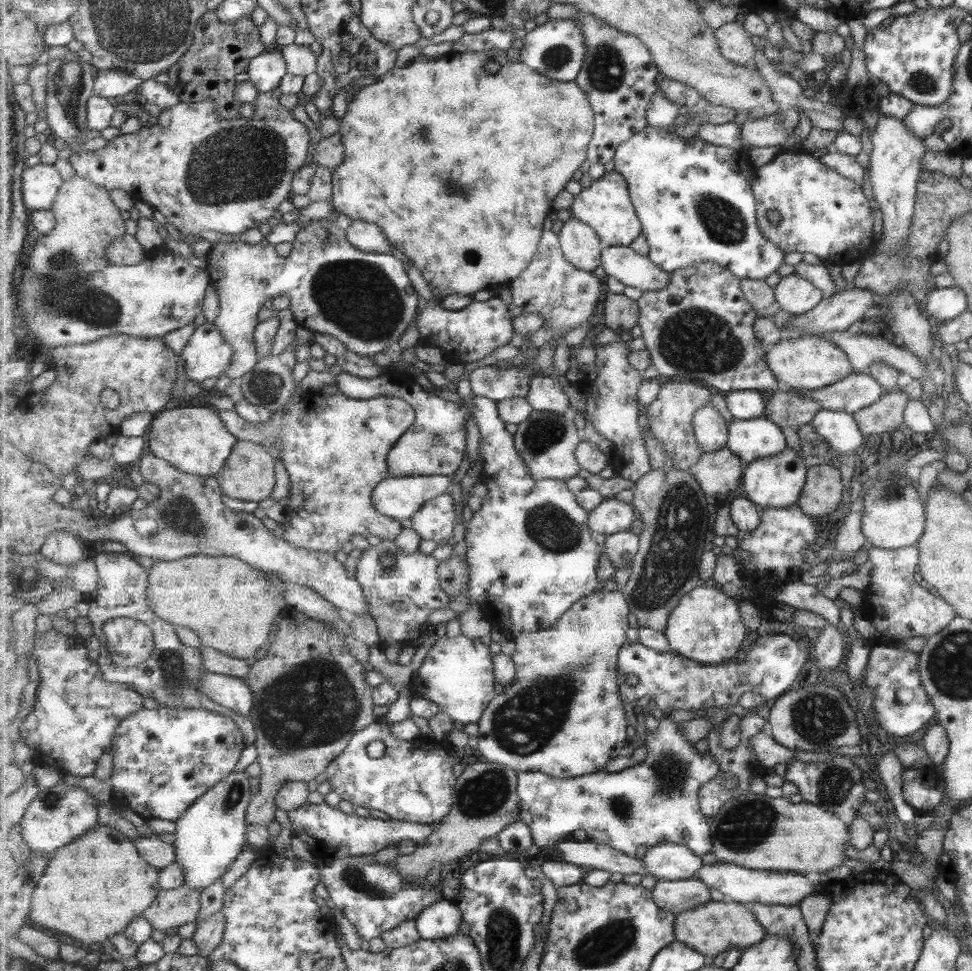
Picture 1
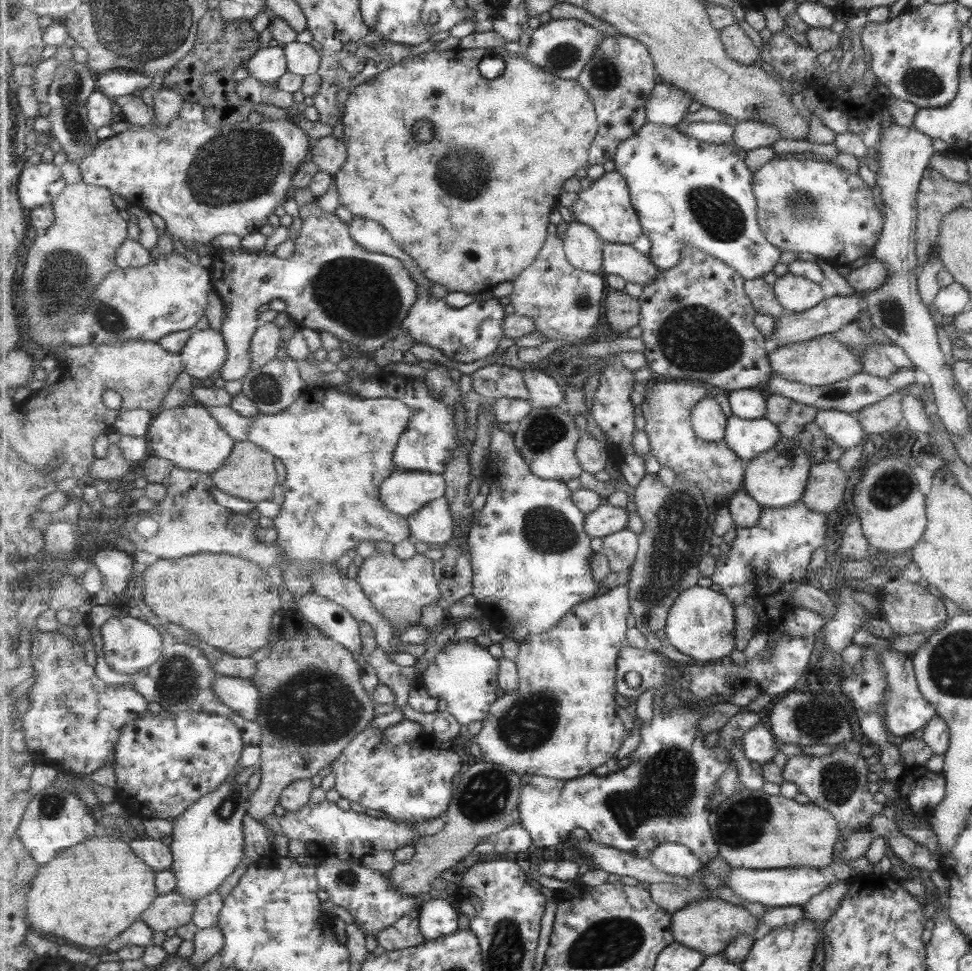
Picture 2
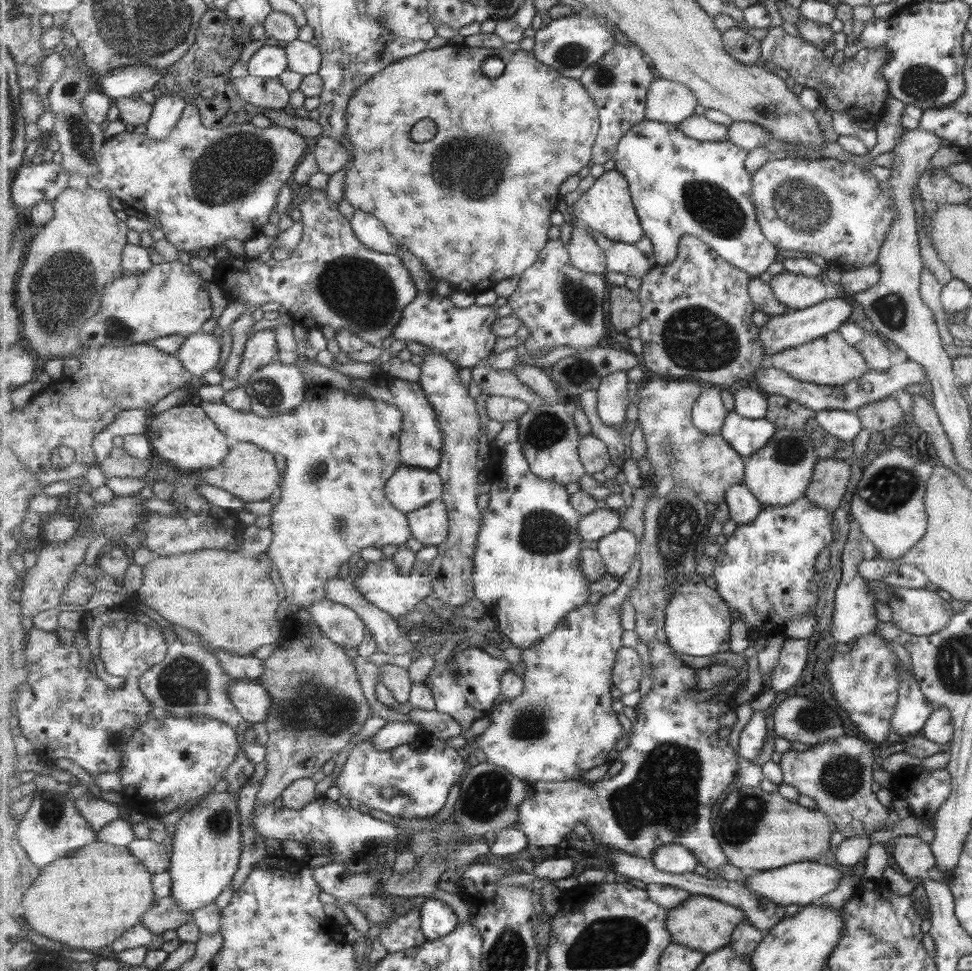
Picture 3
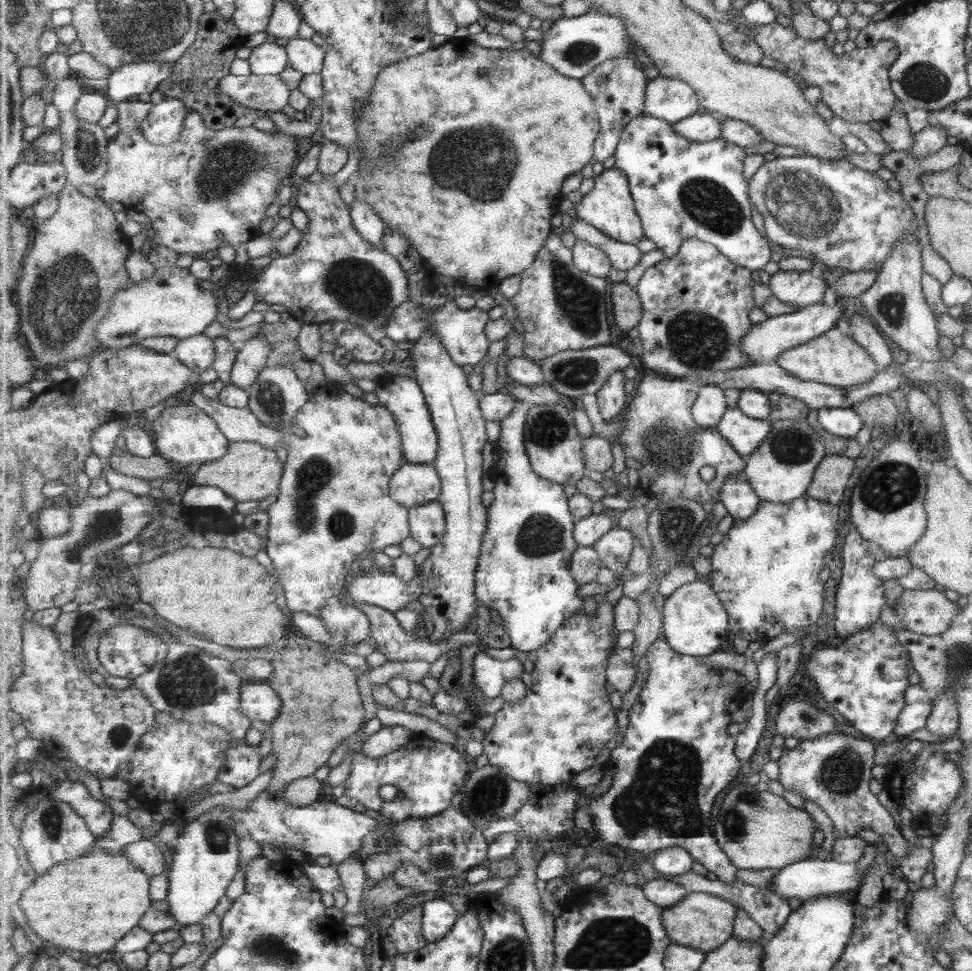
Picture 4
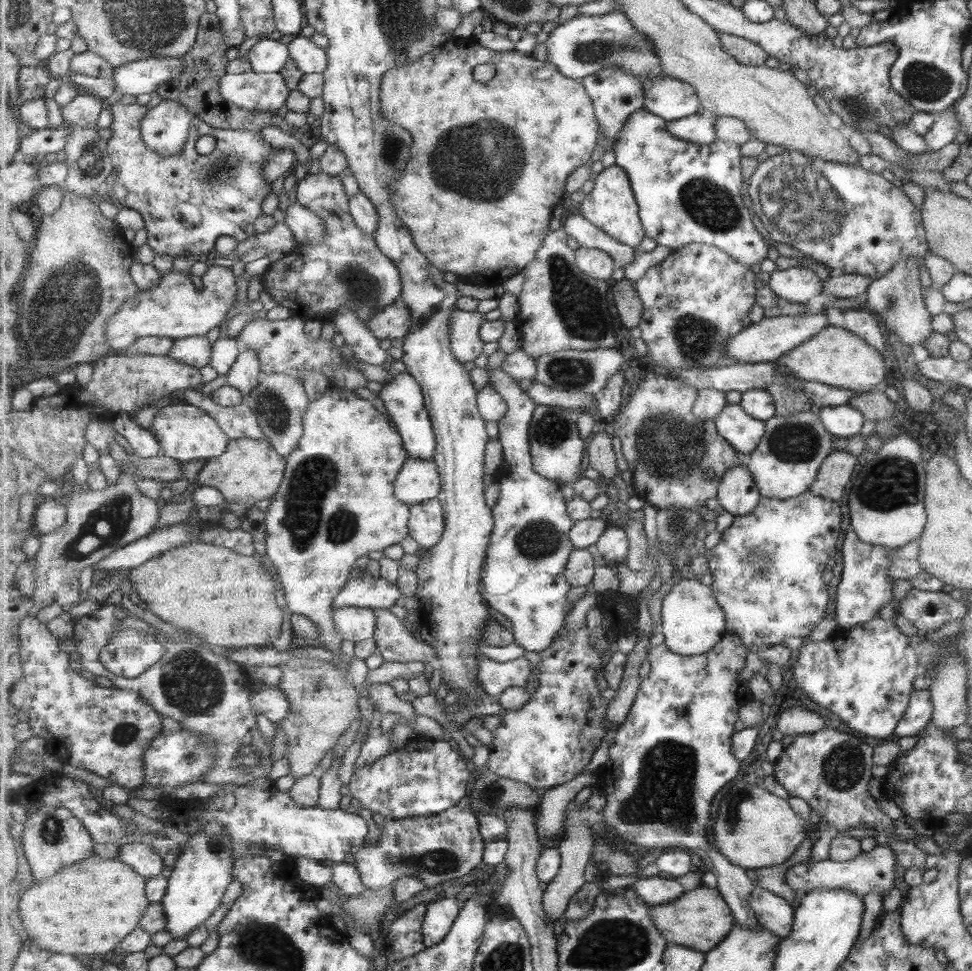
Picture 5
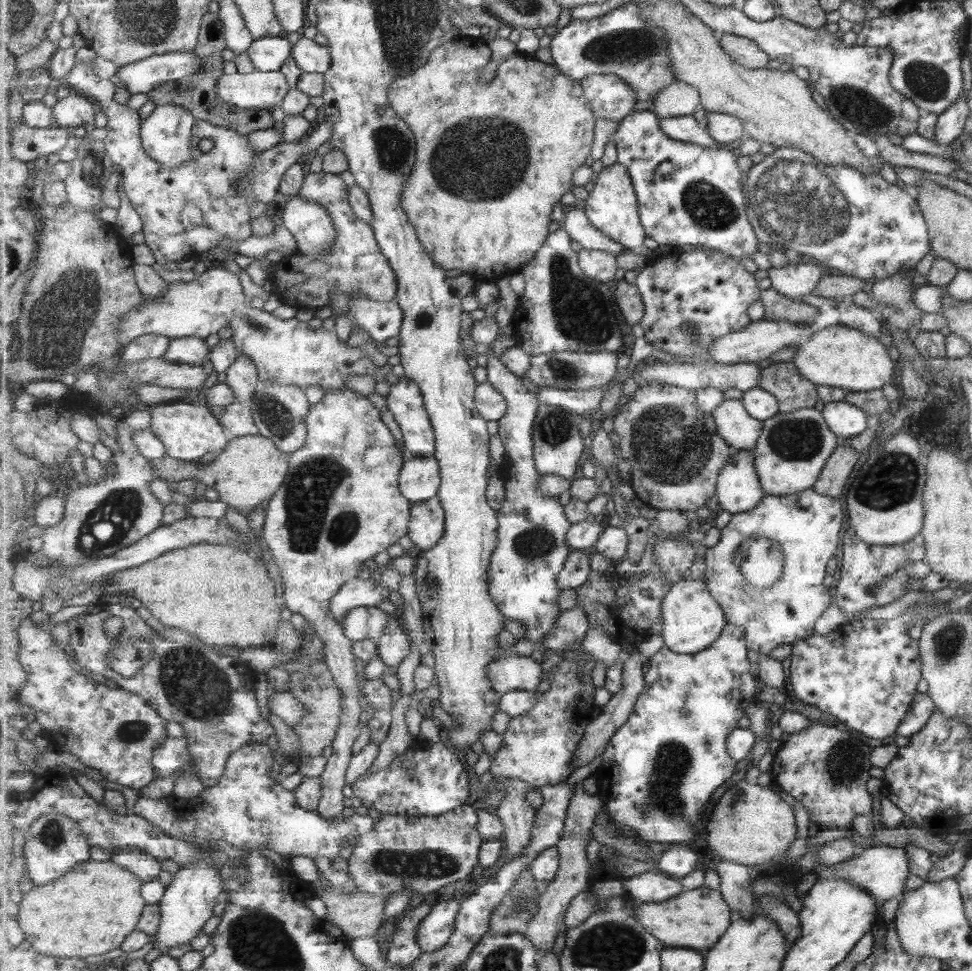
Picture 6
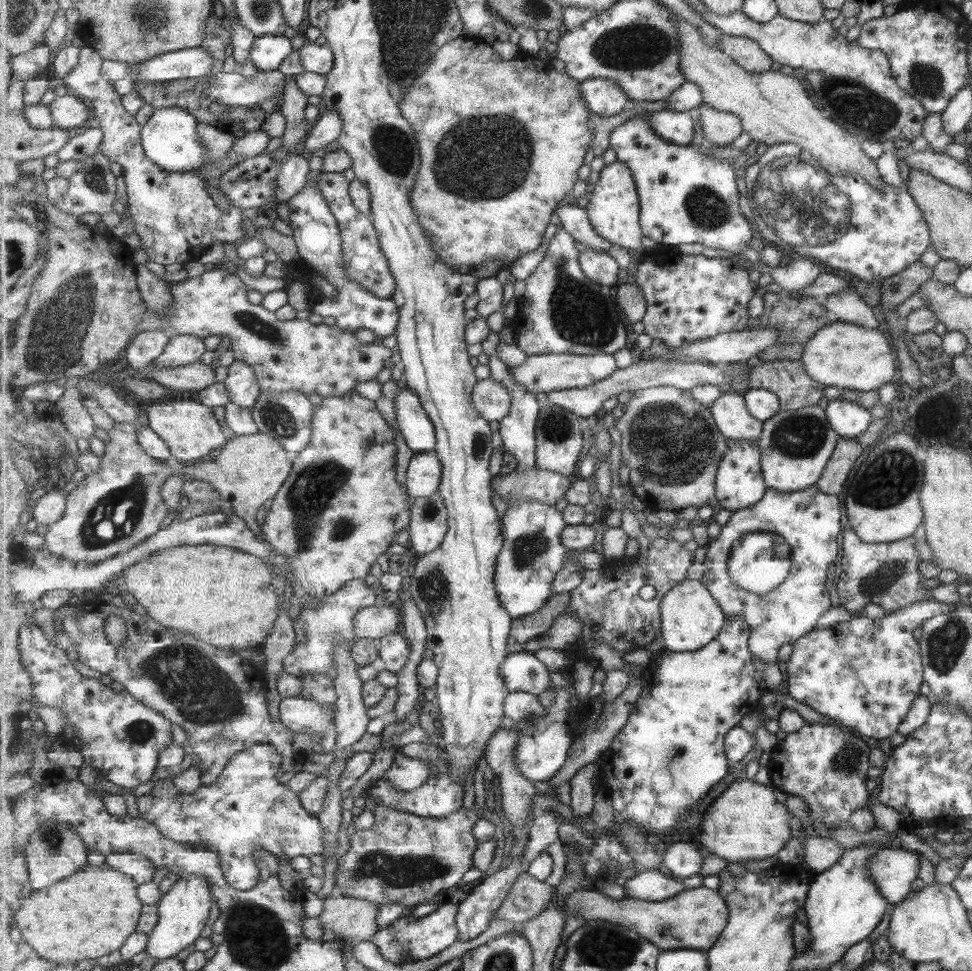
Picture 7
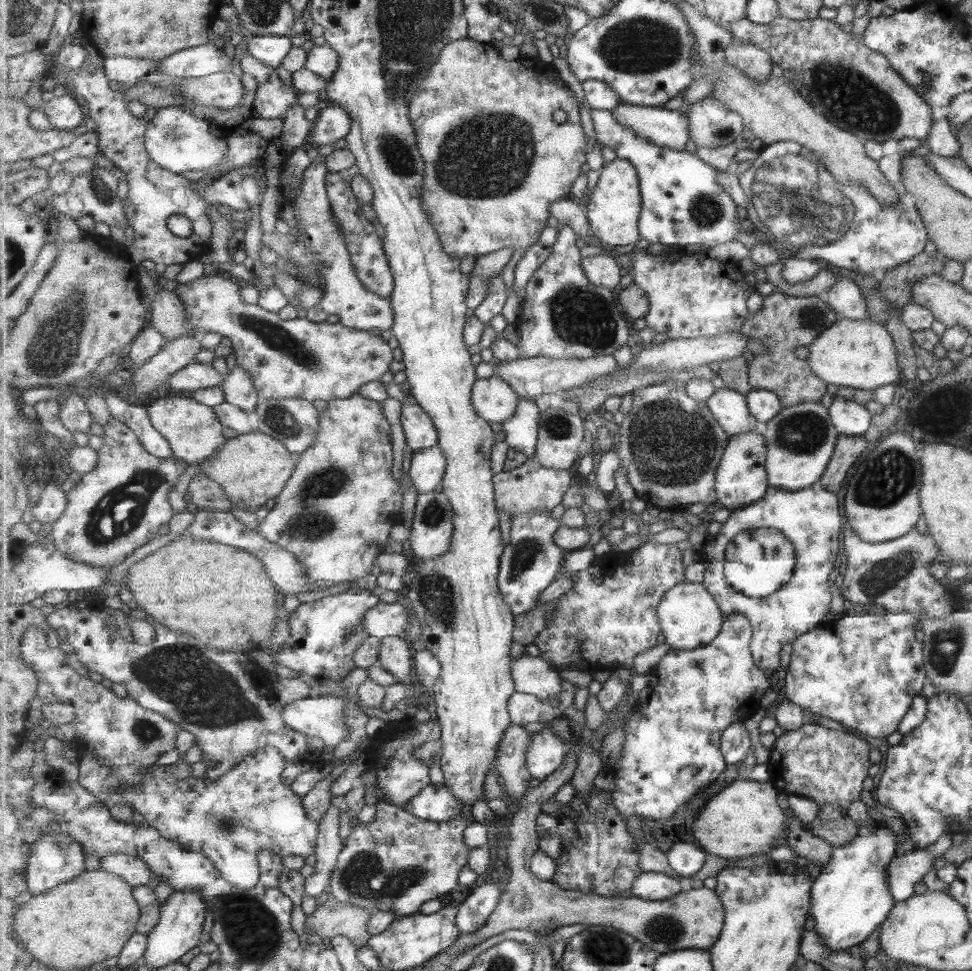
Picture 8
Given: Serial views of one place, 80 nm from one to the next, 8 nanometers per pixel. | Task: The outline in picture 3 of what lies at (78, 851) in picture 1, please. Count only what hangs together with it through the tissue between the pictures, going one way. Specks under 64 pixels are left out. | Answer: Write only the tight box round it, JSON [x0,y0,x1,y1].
[16,840,157,954]

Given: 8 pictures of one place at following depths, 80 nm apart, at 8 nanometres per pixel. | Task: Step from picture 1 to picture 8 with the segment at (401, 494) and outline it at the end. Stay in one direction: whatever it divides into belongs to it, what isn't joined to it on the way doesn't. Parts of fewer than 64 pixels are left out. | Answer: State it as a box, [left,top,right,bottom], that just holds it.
[409,445,447,494]

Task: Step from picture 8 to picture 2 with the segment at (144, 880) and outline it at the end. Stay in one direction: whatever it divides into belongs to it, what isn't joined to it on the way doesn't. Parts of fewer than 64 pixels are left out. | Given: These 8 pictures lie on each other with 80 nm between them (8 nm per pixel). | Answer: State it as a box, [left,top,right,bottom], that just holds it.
[130,836,174,874]

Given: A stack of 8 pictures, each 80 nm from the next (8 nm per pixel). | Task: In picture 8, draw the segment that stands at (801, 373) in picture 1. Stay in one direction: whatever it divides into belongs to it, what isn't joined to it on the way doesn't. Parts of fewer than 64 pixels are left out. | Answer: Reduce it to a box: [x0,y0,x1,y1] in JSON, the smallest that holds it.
[806,318,897,390]

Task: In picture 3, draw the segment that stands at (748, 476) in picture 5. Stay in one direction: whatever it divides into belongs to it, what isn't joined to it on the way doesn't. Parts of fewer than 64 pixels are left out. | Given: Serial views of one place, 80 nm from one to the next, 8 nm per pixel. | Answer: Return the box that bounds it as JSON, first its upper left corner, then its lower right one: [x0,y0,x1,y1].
[726,484,763,524]

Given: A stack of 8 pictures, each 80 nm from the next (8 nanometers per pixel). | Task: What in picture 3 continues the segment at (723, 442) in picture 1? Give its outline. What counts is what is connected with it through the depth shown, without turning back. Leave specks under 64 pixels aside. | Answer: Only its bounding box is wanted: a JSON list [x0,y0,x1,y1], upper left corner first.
[692,386,727,435]

